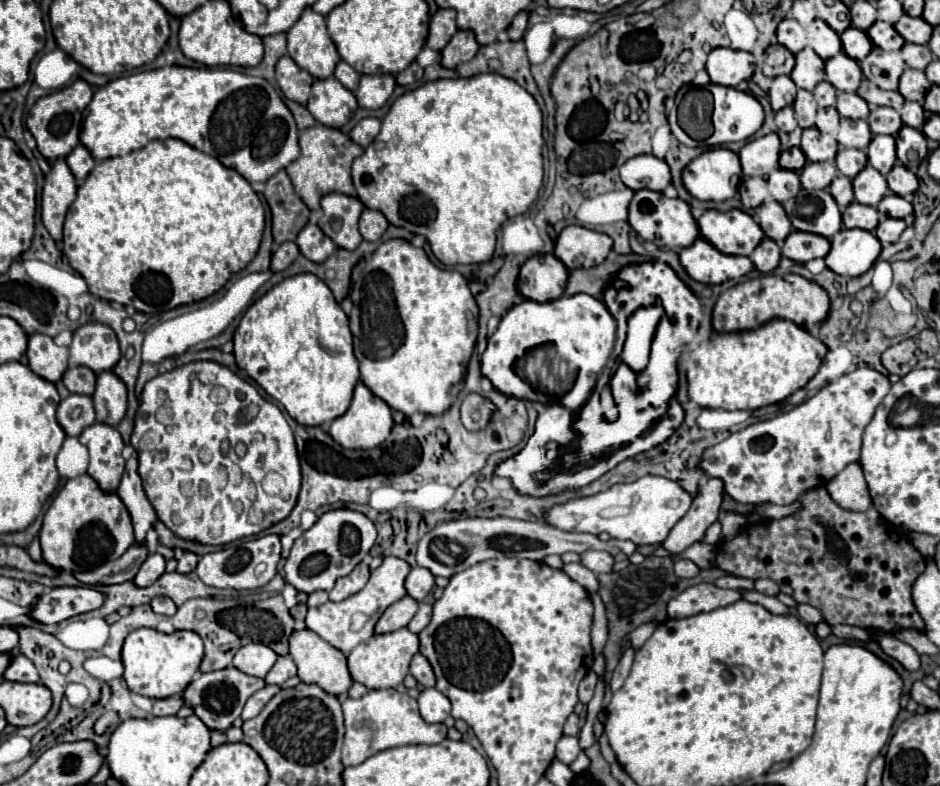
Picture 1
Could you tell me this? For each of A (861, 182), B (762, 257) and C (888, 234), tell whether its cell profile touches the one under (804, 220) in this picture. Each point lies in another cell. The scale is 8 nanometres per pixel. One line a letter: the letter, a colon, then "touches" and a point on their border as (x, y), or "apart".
A: apart
B: apart
C: apart

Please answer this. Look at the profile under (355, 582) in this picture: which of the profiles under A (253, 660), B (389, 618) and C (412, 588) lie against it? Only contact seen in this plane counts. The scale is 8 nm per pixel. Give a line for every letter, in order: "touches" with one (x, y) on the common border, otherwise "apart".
A: apart
B: apart
C: apart

